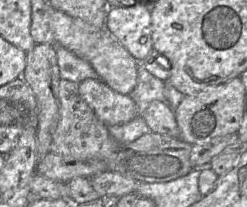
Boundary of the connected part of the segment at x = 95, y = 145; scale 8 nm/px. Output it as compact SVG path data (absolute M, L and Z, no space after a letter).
M60 79L58 102L59 119L52 135L51 153L71 156L76 160L102 160L108 171L147 183L169 182L187 175L194 169L190 161L192 145L179 138L150 131L133 142L118 142L83 100L76 82Z

